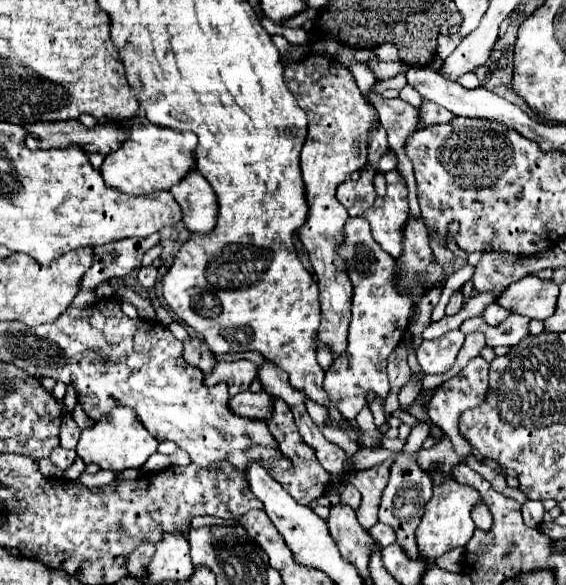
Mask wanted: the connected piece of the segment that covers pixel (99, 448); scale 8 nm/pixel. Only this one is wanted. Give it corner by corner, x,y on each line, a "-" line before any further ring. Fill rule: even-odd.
116,407
104,419
96,421
92,427
82,431
76,453
78,457
82,457
84,463
96,463
102,469
120,473
126,469
140,469
150,459
150,455
156,453
156,449
158,441
146,431
138,415
130,407

